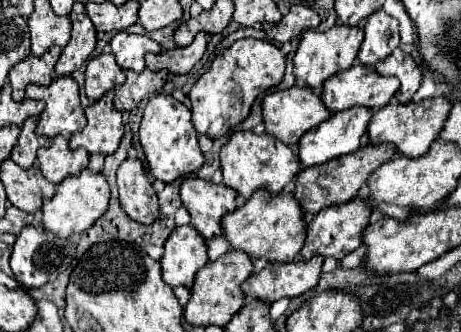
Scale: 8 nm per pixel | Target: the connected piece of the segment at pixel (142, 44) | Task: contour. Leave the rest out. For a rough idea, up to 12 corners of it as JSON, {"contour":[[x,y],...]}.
{"contour":[[118,32],[110,40],[122,70],[144,70],[144,54],[160,52],[152,38]]}

